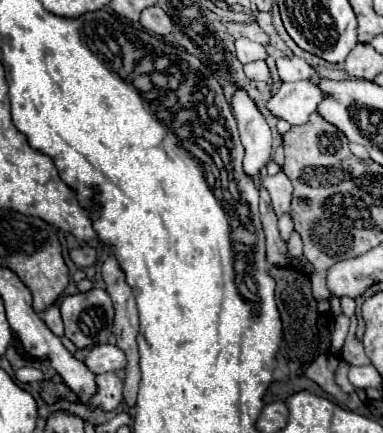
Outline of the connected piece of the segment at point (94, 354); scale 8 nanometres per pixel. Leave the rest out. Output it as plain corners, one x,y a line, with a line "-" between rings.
97,345
87,353
83,363
89,367
89,371
99,375
107,371
119,371
125,367
127,361
123,351
117,349
115,345

